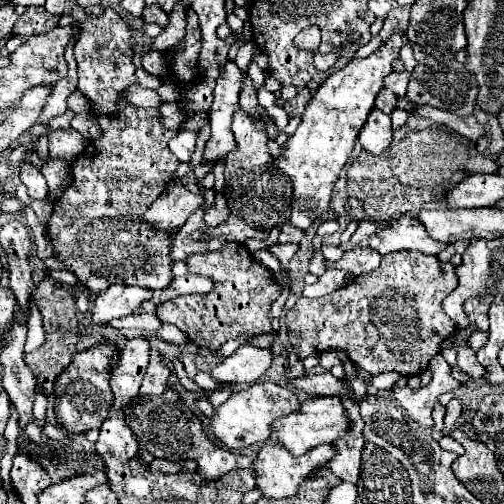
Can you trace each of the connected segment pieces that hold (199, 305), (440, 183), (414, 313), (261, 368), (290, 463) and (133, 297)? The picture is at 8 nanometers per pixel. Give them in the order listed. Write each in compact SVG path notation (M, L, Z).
M226 242L216 252L198 252L184 258L188 272L210 276L216 282L216 290L208 294L182 294L180 298L162 302L156 310L158 318L176 324L192 342L202 348L216 350L232 338L252 338L272 330L270 304L278 298L280 288L274 282L272 272L258 264L244 244Z
M410 116L408 122L400 130L394 132L394 140L384 154L374 156L374 154L368 154L366 150L362 150L362 154L350 164L346 192L348 192L348 196L354 196L364 202L364 212L368 214L368 218L372 222L384 222L398 214L418 212L424 204L428 204L432 200L436 200L436 204L442 204L448 190L452 190L464 178L478 174L478 172L496 172L496 168L498 166L490 158L484 158L482 154L476 152L476 144L472 140L460 136L458 132L454 132L452 128L448 128L444 124L434 124L432 120Z
M410 250L386 254L376 270L350 278L348 284L334 290L332 294L326 294L322 298L300 296L286 314L292 348L296 350L298 358L306 358L316 352L320 354L330 348L344 350L350 362L364 368L372 376L394 370L402 376L420 374L428 368L430 358L440 352L442 342L456 332L456 324L442 310L442 300L456 290L456 282L458 278L454 266L450 262L440 262L436 256Z
M250 344L240 346L232 356L224 358L220 364L216 364L210 372L210 376L214 380L218 380L220 384L226 382L254 382L256 378L260 378L272 364L272 352L270 350L262 350L262 348L254 348Z
M266 444L260 448L258 458L254 462L254 480L256 480L256 488L262 492L264 498L290 498L296 494L298 484L308 478L312 474L312 470L326 466L326 462L334 456L334 448L332 446L316 446L312 450L308 450L308 454L302 456L292 456L286 448L278 446L278 444Z
M110 286L104 294L92 300L92 324L108 324L114 318L124 318L132 314L132 310L148 300L150 294L152 292L148 288L140 286Z

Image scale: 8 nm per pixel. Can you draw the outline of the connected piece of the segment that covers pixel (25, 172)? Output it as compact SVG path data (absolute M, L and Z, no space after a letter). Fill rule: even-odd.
M24 164L20 170L20 180L28 188L28 196L32 200L44 200L46 198L48 184L46 184L46 180L38 168L34 168L32 164Z

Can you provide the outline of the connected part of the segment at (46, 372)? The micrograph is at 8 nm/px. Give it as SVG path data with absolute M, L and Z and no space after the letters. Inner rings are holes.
M54 278L42 280L36 288L36 292L33 294L33 298L36 305L40 309L40 314L44 318L44 332L46 332L46 340L44 344L26 354L24 362L36 372L36 378L38 378L38 386L46 392L46 396L52 394L52 382L54 382L54 376L58 376L66 366L68 362L72 360L72 356L78 352L76 350L76 344L78 344L78 318L76 318L76 300L74 300L74 294L62 286L56 284Z

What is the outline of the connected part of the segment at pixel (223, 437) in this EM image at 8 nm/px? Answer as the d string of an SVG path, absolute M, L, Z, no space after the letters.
M256 382L246 390L232 394L224 404L214 408L214 416L210 418L210 432L216 440L220 440L228 450L240 450L246 446L262 444L270 436L270 424L284 414L296 410L300 402L296 400L292 390L286 390L278 384L270 382Z

